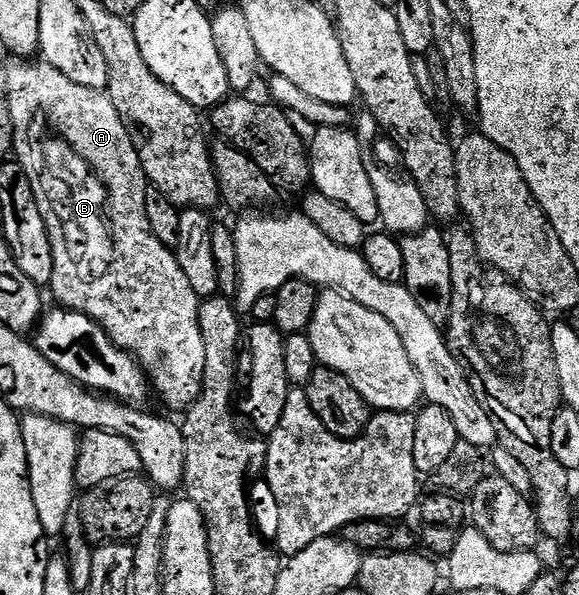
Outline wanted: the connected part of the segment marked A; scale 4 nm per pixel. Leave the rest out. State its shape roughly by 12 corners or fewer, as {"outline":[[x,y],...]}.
{"outline":[[50,70],[46,106],[114,202],[110,274],[52,266],[174,410],[202,391],[200,299],[152,232],[146,173],[109,93]]}

